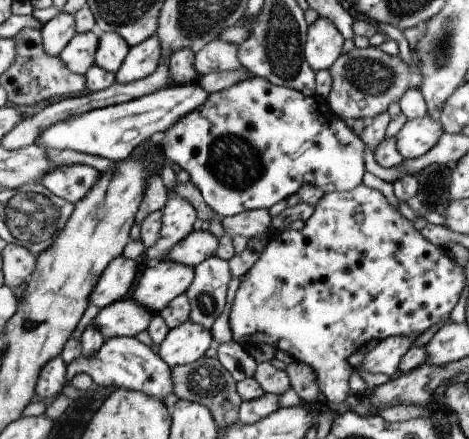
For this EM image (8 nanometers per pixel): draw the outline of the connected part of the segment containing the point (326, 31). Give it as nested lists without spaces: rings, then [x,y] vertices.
[[[318,17],[306,27],[303,57],[313,71],[327,70],[341,53],[343,40],[330,19]]]

